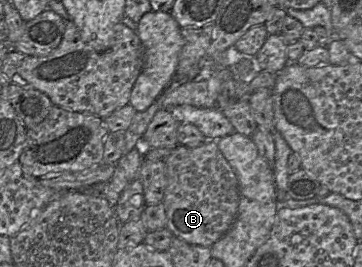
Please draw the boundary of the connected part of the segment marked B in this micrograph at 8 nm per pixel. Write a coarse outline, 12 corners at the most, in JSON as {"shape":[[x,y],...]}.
{"shape":[[217,140],[165,158],[166,228],[211,247],[239,205]]}

